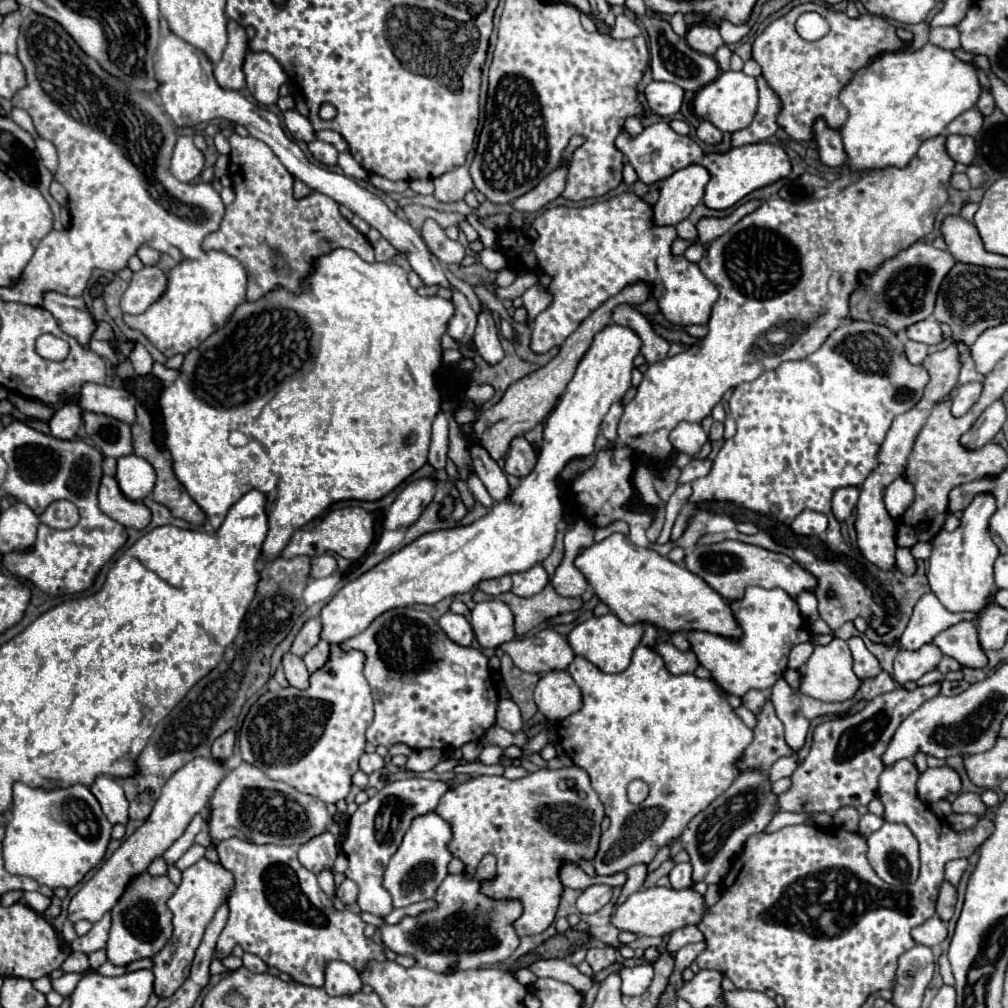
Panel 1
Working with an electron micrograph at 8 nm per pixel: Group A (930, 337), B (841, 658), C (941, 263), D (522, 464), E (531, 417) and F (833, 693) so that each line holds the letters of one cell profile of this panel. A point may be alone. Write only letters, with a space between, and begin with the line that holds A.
A
B F
C
D
E

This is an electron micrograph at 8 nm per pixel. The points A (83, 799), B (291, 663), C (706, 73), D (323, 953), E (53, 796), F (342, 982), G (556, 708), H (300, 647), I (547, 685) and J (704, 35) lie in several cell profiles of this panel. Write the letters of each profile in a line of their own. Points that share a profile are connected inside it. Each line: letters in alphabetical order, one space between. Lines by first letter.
A E
B
C
D
F
G I
H
J

